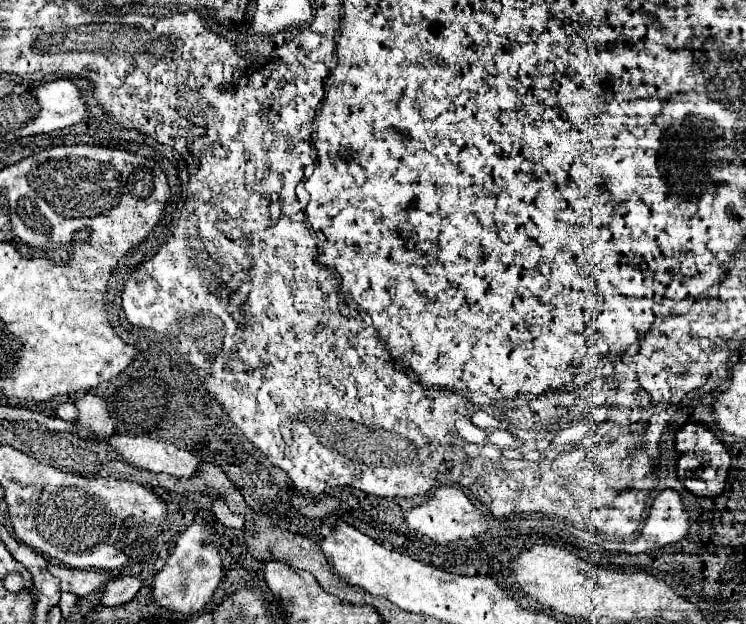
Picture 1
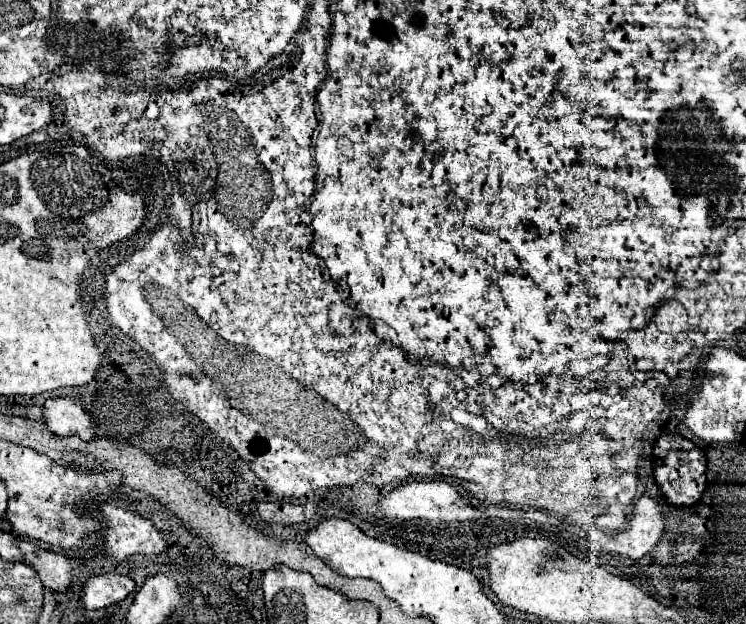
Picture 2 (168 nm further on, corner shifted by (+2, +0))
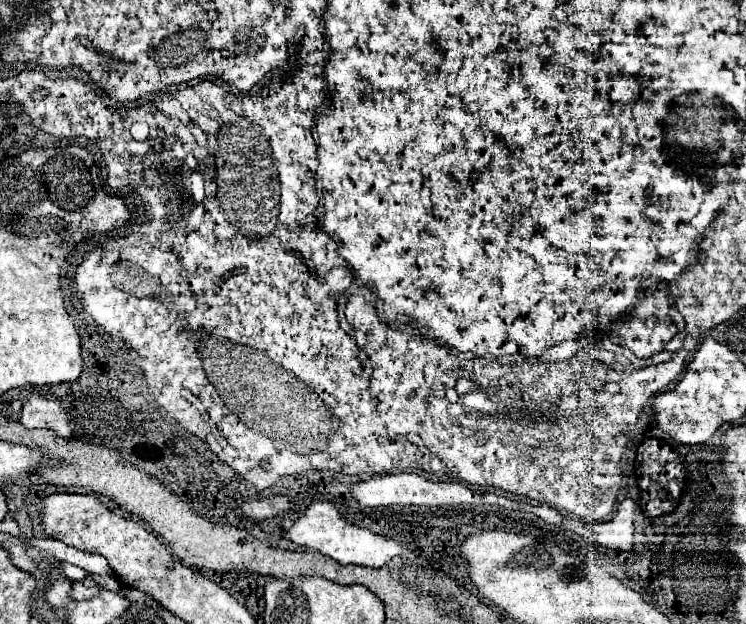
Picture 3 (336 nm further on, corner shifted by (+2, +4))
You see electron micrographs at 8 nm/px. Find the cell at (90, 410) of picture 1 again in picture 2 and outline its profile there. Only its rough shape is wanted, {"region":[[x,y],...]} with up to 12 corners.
{"region":[[70,398],[44,402],[56,436],[92,440],[92,418]]}

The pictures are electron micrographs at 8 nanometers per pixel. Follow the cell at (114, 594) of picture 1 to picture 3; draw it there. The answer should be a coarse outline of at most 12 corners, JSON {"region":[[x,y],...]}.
{"region":[[90,576],[72,582],[74,600],[94,598],[104,586]]}

